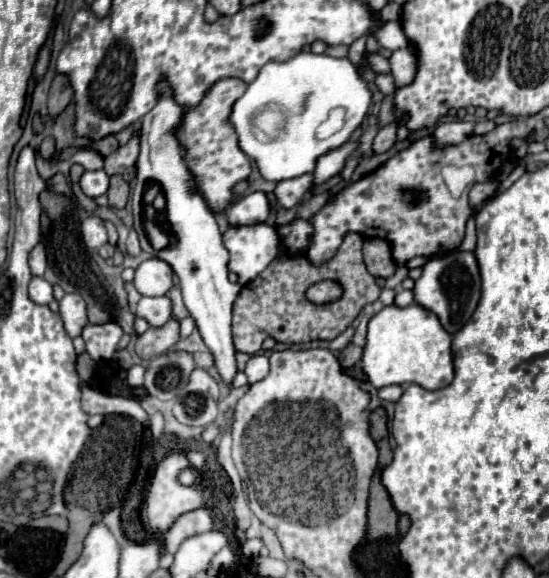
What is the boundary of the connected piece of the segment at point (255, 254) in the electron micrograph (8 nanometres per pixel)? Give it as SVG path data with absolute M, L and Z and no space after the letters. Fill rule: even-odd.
M268 224L232 226L222 234L230 252L228 270L238 276L238 284L252 282L278 256L276 230Z

